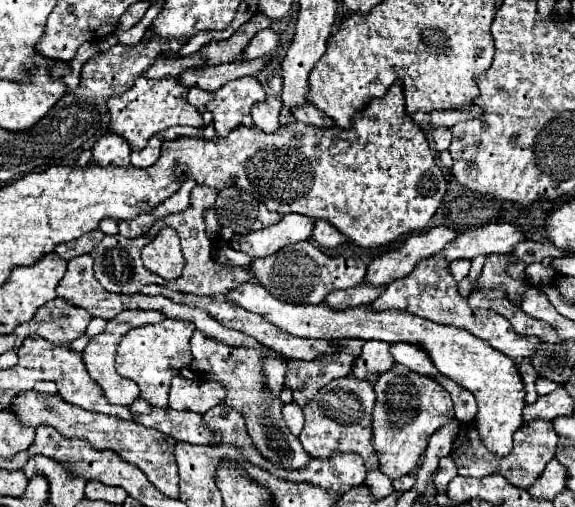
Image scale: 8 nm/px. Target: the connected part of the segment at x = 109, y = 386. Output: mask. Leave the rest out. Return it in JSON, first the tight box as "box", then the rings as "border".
{"box":[83,310,165,406],"border":[[[125,310],[125,312],[117,314],[113,320],[109,320],[107,326],[105,326],[105,330],[103,330],[99,336],[91,338],[91,342],[89,342],[87,348],[83,350],[83,362],[85,362],[85,366],[87,366],[87,372],[89,372],[91,380],[95,380],[95,382],[101,386],[101,390],[103,390],[103,394],[105,394],[105,398],[107,398],[109,404],[131,406],[133,400],[139,396],[137,384],[133,384],[133,382],[127,380],[127,378],[121,378],[121,376],[115,372],[115,352],[117,352],[119,340],[121,340],[131,328],[145,326],[145,324],[153,324],[153,322],[161,322],[161,320],[165,320],[165,314],[155,312],[155,310]]]}

